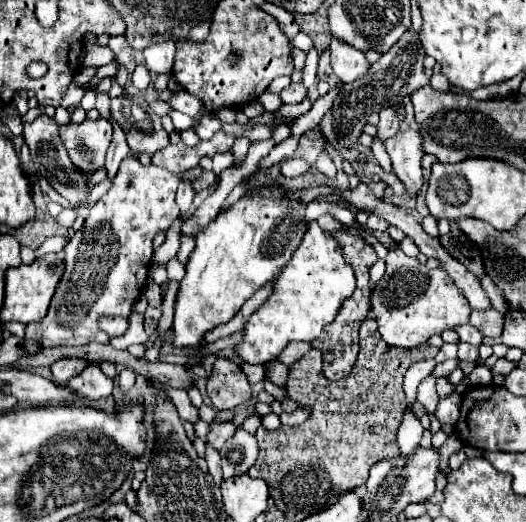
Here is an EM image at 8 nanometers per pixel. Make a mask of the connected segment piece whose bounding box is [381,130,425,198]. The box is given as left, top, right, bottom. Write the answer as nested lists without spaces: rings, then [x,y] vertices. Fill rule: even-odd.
[[[415,130],[397,132],[395,136],[381,140],[395,174],[405,184],[405,190],[411,198],[417,198],[423,186],[423,170],[421,170],[421,156],[425,154],[421,148],[421,136]]]

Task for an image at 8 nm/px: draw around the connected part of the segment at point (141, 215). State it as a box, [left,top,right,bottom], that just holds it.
[25,154,179,348]

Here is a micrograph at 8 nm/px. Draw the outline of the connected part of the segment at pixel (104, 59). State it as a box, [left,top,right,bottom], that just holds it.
[83,46,115,66]

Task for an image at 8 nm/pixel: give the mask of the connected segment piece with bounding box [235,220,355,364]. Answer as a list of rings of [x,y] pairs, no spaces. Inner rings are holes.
[[[317,220],[309,222],[301,246],[273,280],[271,296],[243,324],[243,340],[235,346],[237,356],[247,364],[263,364],[273,360],[293,340],[315,340],[321,330],[333,322],[341,302],[349,298],[353,290],[355,276],[349,264],[345,264],[341,250],[337,250],[337,240],[331,232],[323,232]]]

